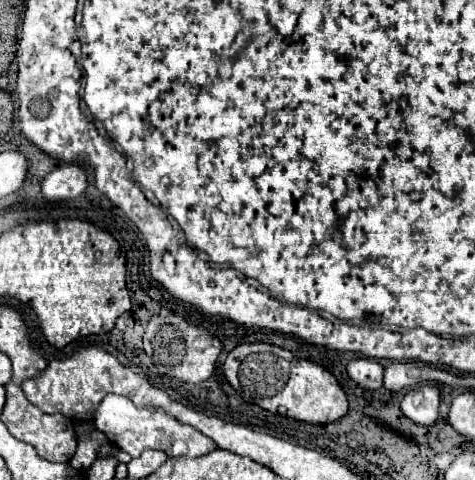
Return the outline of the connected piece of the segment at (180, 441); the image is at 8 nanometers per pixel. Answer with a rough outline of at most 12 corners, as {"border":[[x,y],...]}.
{"border":[[103,398],[95,426],[137,458],[147,448],[197,458],[215,450],[161,410]]}

